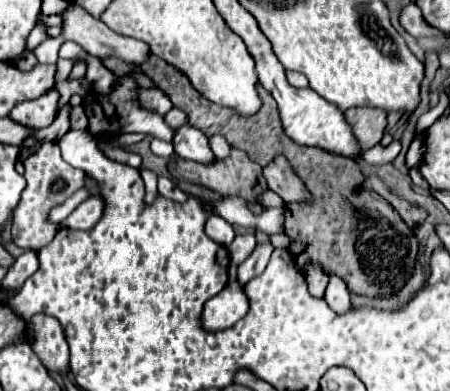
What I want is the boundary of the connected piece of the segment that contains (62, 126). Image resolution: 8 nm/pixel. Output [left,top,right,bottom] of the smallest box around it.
[34,102,72,142]

